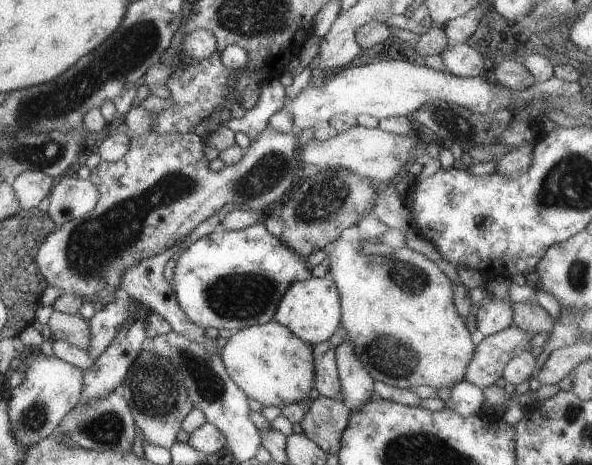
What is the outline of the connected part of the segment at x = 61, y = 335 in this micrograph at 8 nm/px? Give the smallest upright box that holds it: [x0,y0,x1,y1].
[48,311,90,352]

